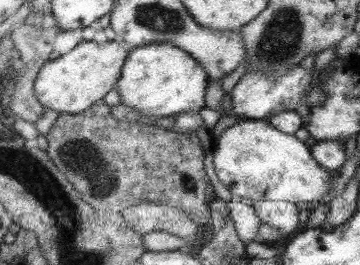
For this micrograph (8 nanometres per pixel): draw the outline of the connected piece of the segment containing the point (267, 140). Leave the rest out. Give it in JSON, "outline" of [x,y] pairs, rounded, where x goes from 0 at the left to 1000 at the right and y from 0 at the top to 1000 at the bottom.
{"outline":[[[675,453],[617,498],[594,551],[597,649],[636,709],[650,751],[694,747],[706,758],[869,762],[908,740],[936,653],[892,630],[864,585],[847,536],[819,509],[792,506],[731,453]]]}

